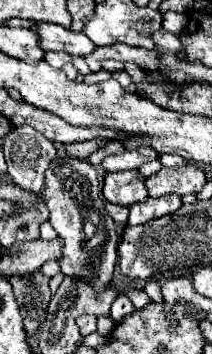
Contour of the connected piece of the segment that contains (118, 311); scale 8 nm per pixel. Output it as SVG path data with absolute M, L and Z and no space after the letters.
M119 295L115 301L113 301L113 307L111 307L111 317L115 323L121 323L127 315L131 315L135 311L133 303L127 299L127 295Z

